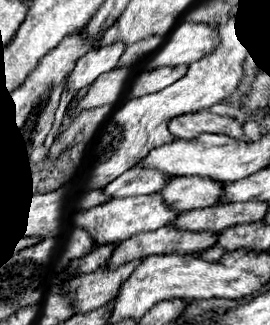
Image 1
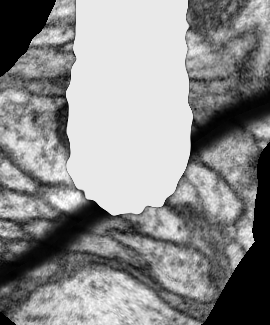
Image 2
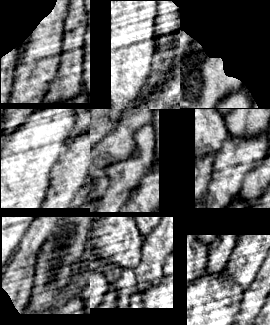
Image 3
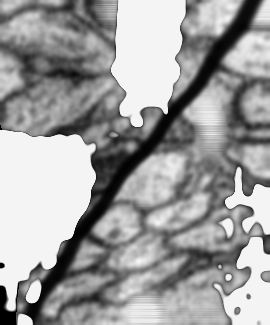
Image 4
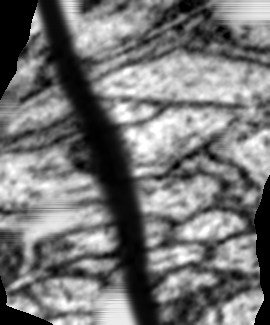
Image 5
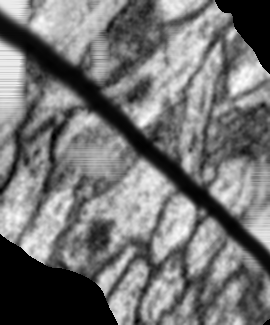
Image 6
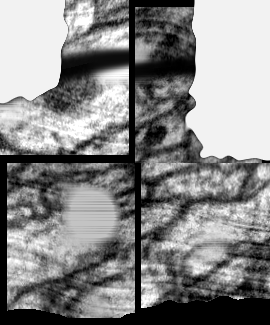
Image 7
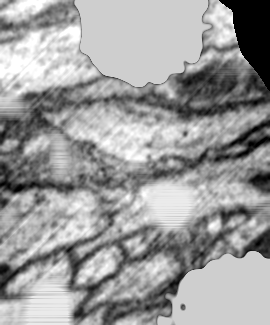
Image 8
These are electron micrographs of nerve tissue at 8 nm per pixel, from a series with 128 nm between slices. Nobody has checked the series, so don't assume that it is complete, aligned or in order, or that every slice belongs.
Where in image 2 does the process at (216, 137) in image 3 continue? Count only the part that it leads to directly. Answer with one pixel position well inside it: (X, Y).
(68, 202)

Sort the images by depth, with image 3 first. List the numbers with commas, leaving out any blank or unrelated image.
3, 7, 1, 5, 2, 4, 6, 8

